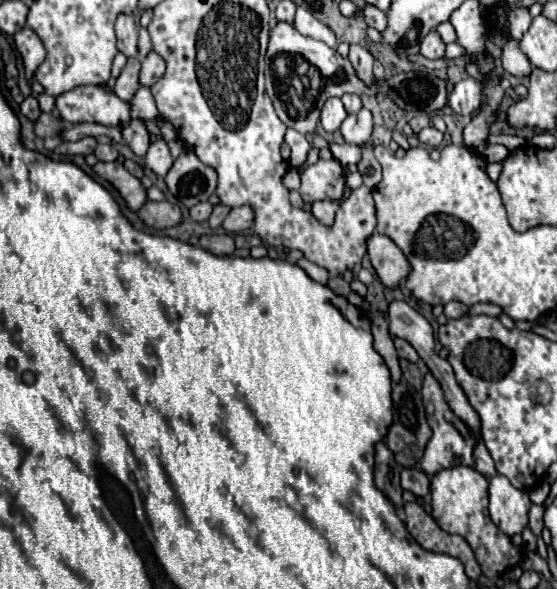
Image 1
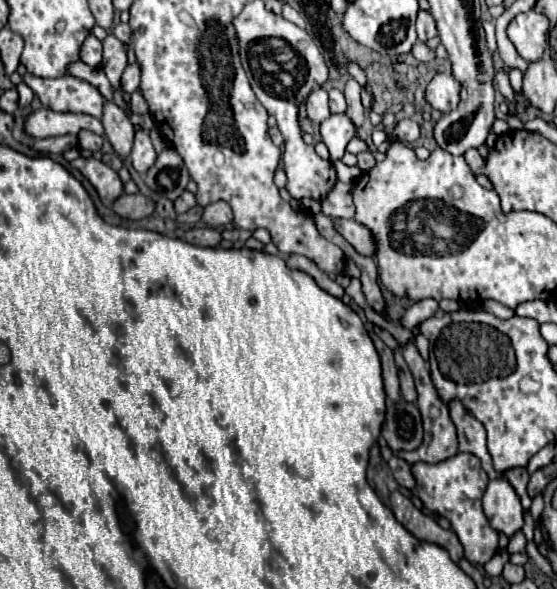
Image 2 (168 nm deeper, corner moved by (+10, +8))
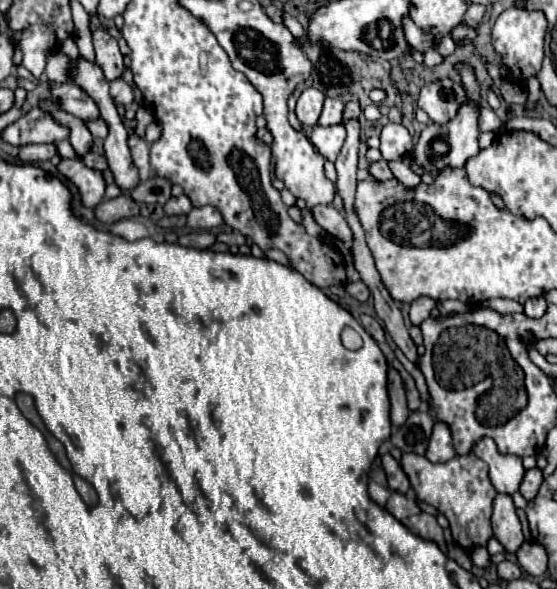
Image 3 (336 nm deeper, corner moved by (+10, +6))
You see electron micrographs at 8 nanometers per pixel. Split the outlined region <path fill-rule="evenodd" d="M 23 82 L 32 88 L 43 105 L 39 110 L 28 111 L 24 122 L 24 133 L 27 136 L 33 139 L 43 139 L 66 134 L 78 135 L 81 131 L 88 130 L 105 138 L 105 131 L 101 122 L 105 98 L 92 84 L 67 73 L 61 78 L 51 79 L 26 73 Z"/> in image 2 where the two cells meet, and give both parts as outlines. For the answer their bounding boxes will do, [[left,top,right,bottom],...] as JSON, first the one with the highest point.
[[23,73,105,119],[24,107,105,139]]

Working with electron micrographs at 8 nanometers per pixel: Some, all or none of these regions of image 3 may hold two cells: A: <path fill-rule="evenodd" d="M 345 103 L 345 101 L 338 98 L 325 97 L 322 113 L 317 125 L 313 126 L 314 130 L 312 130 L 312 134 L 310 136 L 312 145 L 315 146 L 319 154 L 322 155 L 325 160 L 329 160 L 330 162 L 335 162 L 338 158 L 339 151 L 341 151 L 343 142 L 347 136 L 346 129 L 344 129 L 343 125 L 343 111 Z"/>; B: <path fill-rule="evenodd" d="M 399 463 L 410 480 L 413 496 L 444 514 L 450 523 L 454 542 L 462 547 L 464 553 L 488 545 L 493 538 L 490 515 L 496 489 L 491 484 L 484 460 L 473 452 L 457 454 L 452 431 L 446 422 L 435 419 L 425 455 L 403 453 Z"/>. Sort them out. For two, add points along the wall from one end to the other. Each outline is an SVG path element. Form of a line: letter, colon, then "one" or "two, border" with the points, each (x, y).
A: two, border (342, 123), (329, 125), (317, 124)
B: two, border (425, 454), (432, 462), (446, 461), (457, 455)

